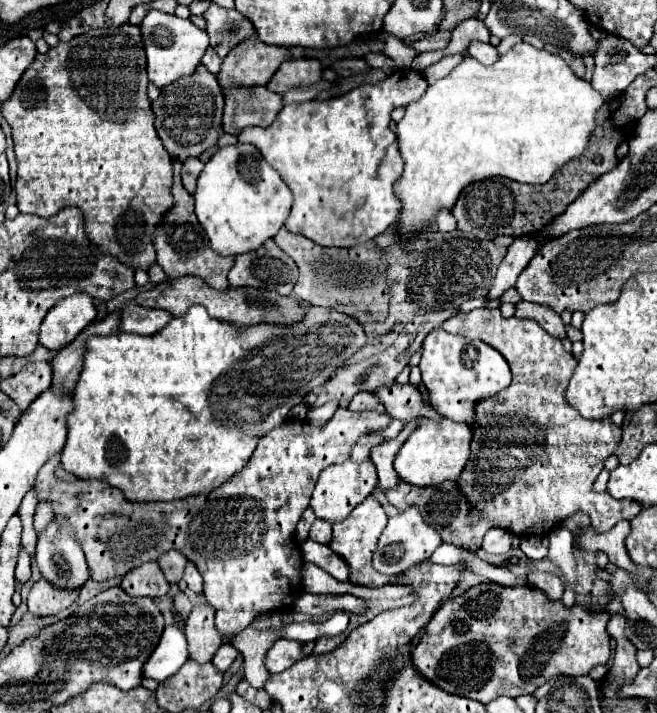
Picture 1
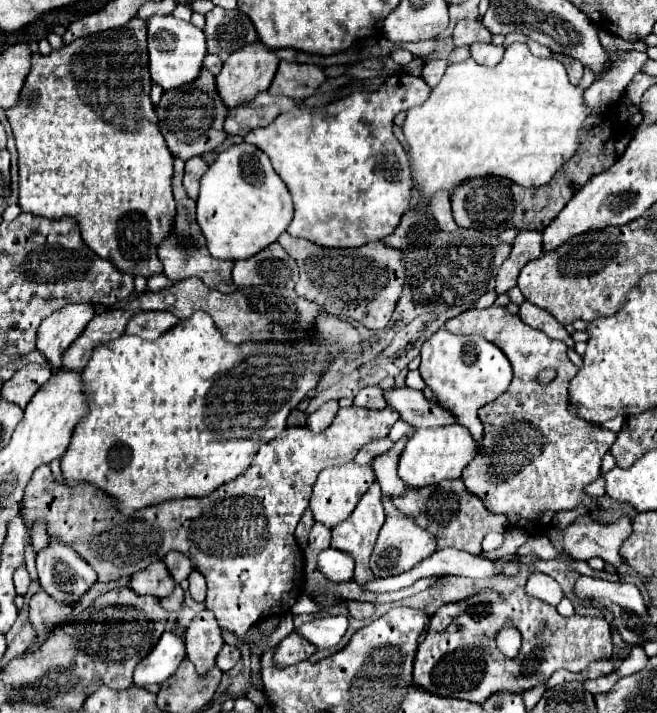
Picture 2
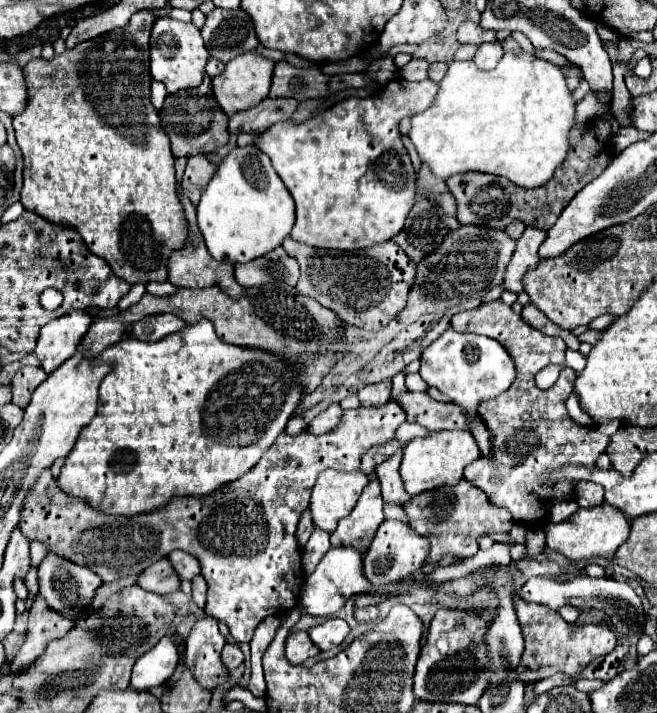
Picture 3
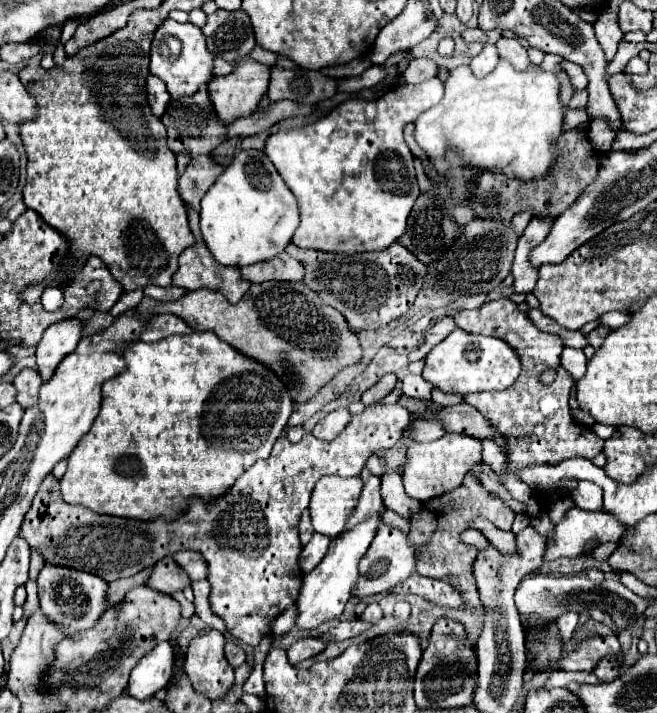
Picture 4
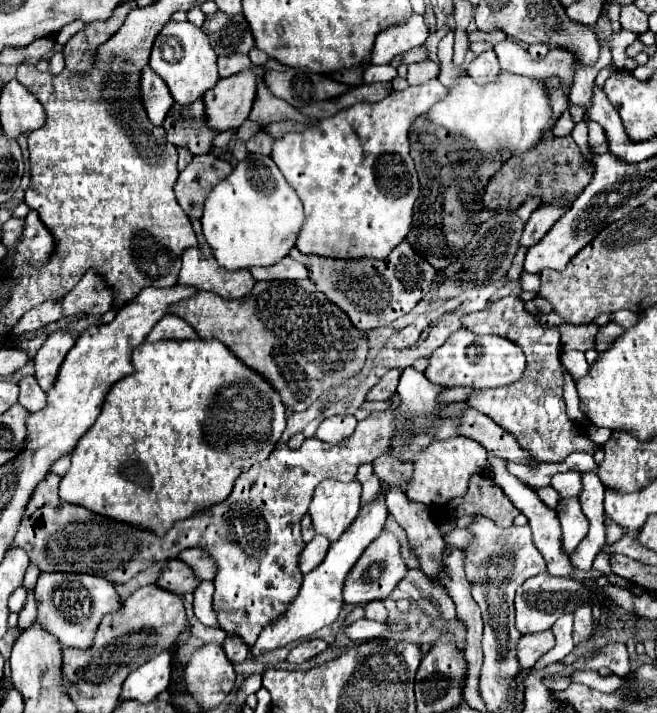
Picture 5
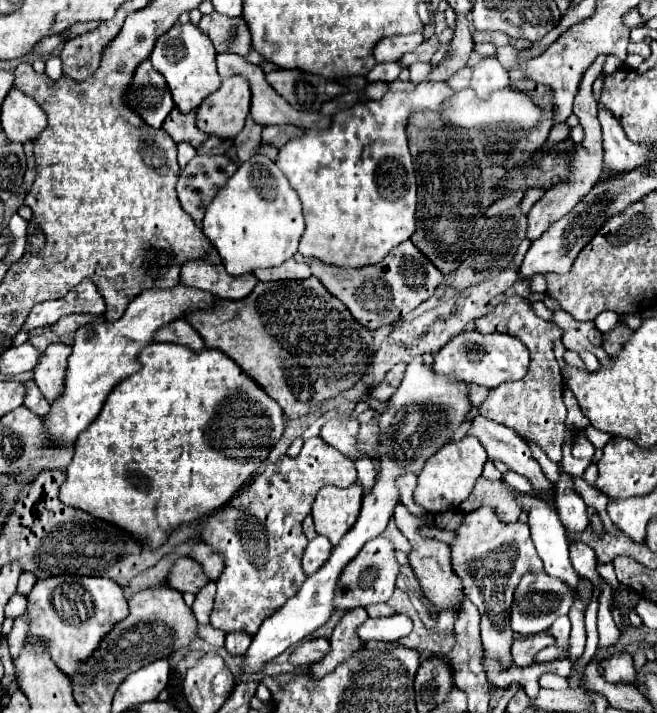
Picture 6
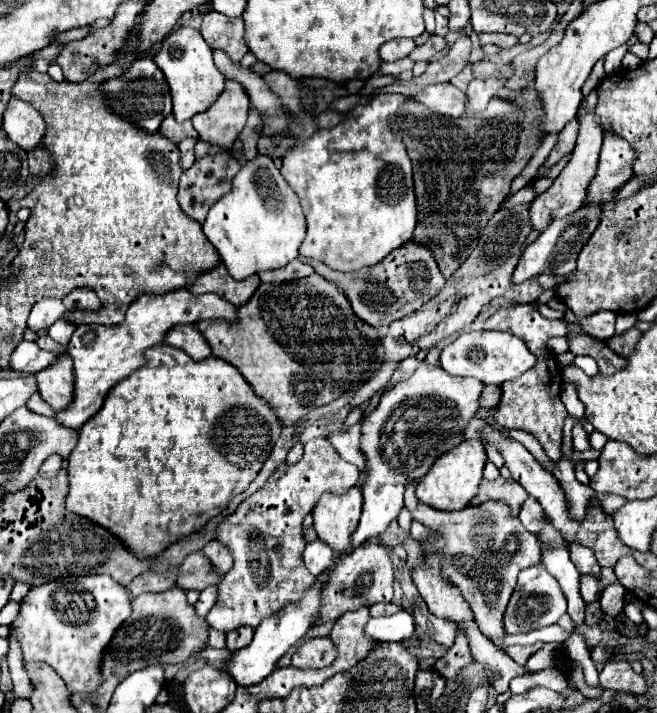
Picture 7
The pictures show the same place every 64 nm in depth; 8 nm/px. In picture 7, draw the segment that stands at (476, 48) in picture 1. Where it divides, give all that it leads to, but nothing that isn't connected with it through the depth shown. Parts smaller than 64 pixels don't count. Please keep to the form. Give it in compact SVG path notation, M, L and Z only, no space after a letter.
M472 80L466 90L468 112L478 114L486 110L488 102L498 94L498 90L504 88L504 84L506 84L504 80Z

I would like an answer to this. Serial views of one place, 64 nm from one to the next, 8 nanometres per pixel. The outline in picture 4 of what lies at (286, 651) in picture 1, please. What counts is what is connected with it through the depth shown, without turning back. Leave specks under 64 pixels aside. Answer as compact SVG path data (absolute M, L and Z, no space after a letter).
M302 638L302 640L298 640L298 642L294 642L290 648L288 648L288 662L290 664L298 664L298 662L302 662L302 660L306 660L306 658L312 658L312 656L316 656L318 652L322 652L326 648L326 644L322 642L322 640L318 640L318 638Z

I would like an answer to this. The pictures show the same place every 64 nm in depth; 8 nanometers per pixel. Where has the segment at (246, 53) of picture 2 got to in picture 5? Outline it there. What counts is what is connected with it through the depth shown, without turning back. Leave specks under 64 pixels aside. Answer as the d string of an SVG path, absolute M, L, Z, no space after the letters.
M252 70L238 72L218 80L216 88L204 94L206 122L210 130L238 130L248 118L256 98L256 74Z

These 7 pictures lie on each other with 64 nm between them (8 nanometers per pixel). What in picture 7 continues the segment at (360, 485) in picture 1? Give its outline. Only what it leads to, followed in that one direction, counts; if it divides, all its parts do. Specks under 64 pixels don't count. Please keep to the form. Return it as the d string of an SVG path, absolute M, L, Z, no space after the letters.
M358 486L350 488L346 494L336 496L336 494L324 494L320 498L320 502L316 504L316 508L312 510L314 516L314 530L318 534L318 538L322 542L326 542L336 554L342 554L344 550L350 548L352 544L352 534L358 528L358 520L360 520L360 512L362 512L362 492Z

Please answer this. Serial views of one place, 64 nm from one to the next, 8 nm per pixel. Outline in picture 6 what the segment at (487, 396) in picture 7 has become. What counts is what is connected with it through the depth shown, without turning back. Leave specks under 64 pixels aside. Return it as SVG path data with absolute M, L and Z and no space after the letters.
M477 384L470 385L470 394L469 398L473 407L479 407L481 403L487 398L490 389Z

